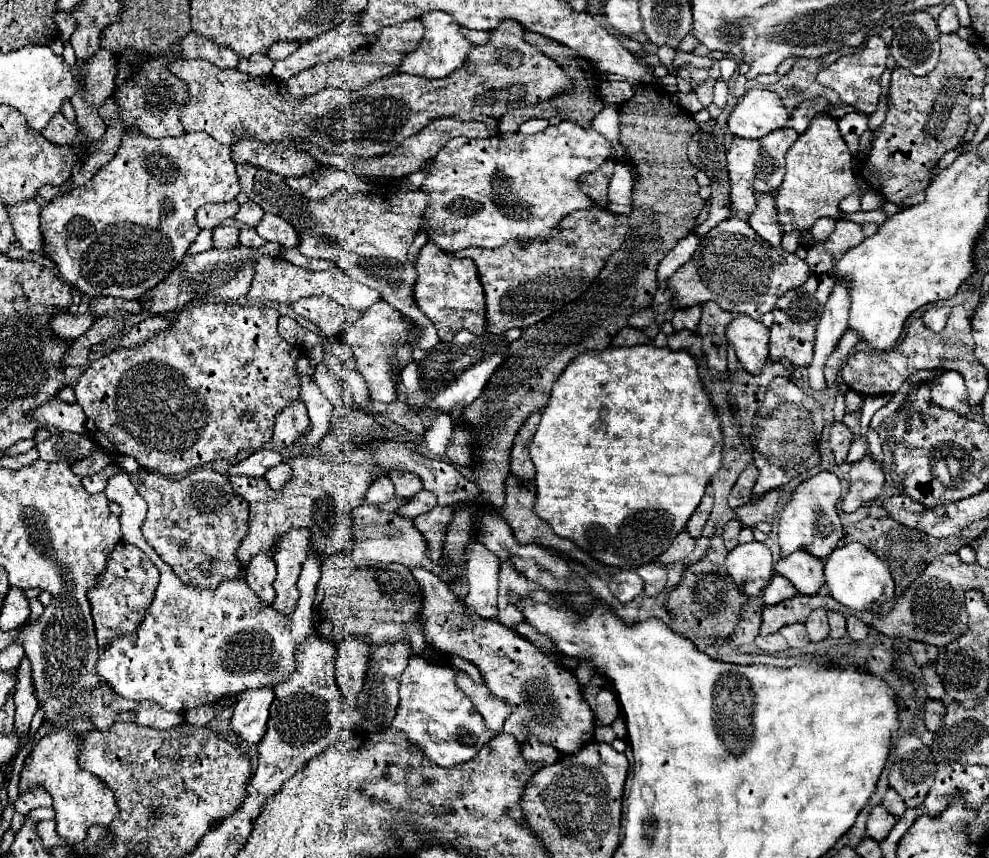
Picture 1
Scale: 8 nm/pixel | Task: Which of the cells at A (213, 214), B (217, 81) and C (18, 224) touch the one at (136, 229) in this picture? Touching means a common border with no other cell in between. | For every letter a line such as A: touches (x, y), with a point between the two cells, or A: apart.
A: touches (205, 204)
B: touches (210, 136)
C: touches (39, 229)

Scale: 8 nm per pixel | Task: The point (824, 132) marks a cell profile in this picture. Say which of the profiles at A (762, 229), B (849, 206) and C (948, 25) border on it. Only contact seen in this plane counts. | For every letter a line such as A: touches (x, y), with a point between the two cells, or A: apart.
A: touches (776, 214)
B: touches (846, 196)
C: apart

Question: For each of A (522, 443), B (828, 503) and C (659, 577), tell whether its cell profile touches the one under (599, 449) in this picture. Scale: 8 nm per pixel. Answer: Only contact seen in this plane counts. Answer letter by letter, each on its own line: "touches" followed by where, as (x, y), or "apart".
A: touches (530, 443)
B: apart
C: touches (646, 564)

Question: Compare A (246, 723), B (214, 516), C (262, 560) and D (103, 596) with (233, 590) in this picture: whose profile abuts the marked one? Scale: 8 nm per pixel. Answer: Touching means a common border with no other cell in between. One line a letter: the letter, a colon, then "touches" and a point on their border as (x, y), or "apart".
A: touches (255, 689)
B: touches (160, 556)
C: touches (256, 593)
D: touches (153, 596)

